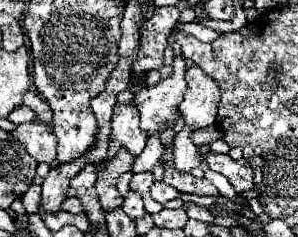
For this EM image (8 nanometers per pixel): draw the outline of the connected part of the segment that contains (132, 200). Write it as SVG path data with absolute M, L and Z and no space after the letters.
M128 192L124 198L124 206L122 210L130 216L130 218L142 218L144 216L144 204L142 204L142 196L136 192Z

